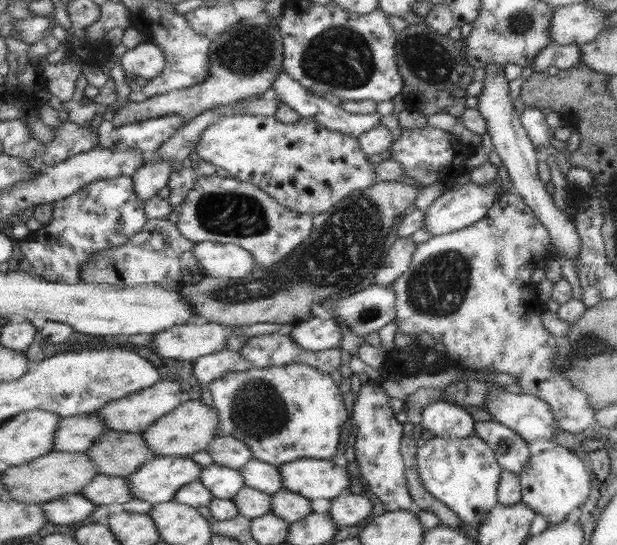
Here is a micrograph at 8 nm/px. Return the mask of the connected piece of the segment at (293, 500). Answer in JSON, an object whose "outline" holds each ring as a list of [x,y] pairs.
{"outline":[[[286,488],[272,494],[273,513],[294,523],[305,519],[312,512],[312,500]]]}

